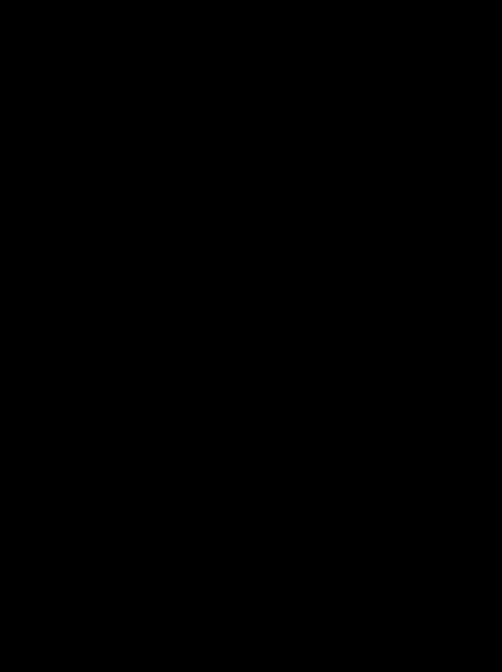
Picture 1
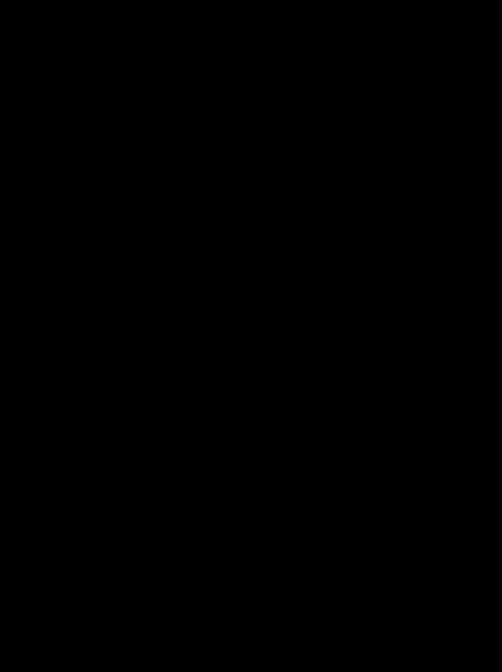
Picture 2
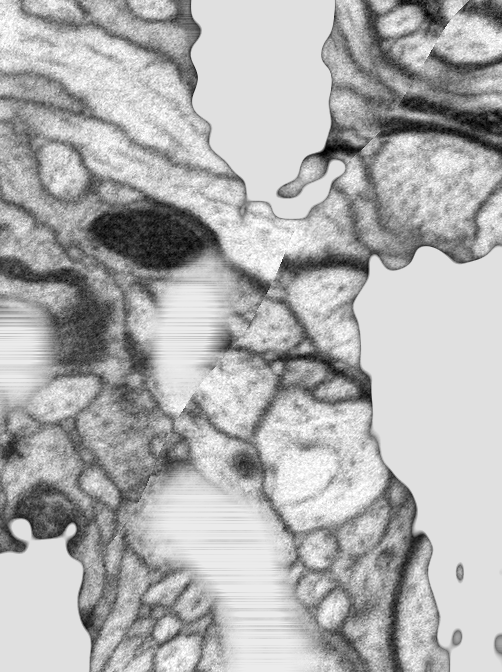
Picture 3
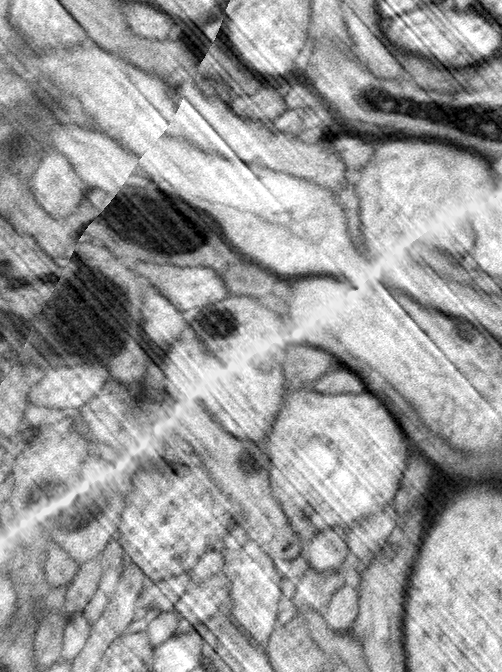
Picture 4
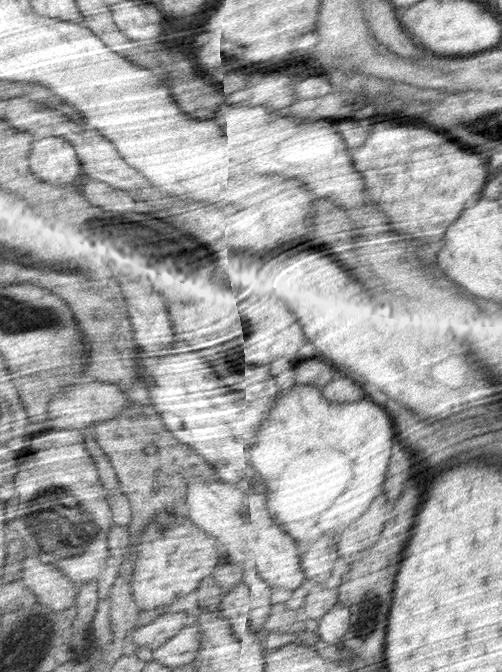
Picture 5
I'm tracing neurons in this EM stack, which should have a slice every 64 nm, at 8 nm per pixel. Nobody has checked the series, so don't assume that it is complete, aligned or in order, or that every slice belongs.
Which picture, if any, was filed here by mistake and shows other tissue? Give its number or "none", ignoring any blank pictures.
none

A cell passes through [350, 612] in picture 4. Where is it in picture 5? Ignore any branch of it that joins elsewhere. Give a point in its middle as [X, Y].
[336, 627]

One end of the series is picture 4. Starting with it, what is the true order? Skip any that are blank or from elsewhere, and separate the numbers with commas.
4, 3, 5

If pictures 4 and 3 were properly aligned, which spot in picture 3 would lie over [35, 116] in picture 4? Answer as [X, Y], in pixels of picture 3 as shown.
[44, 108]

